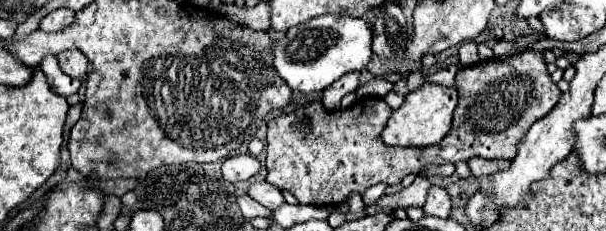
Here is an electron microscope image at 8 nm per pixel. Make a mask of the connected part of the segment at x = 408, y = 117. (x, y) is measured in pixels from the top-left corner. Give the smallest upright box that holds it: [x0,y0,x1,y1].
[381,83,457,147]

